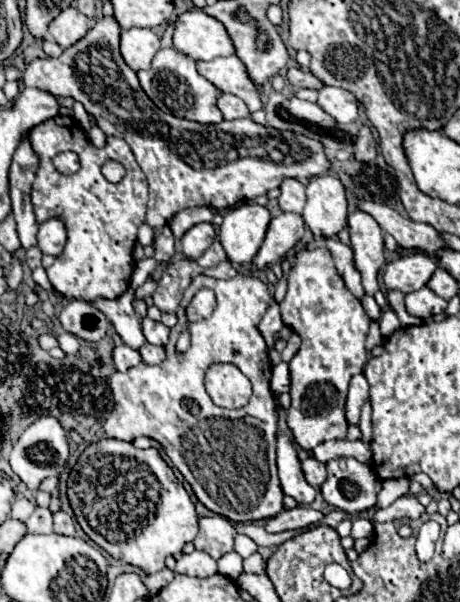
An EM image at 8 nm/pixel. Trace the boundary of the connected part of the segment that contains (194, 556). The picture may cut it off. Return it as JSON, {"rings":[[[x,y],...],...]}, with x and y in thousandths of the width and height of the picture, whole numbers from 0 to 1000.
{"rings":[[[422,914],[417,920],[404,920],[383,934],[378,950],[439,960],[439,957],[465,957],[474,950],[474,940],[470,940],[470,930],[448,917]]]}

